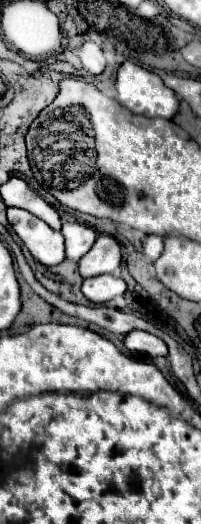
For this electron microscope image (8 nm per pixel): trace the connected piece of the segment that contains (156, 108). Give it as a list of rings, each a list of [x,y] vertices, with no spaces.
[[[124,62],[116,76],[116,100],[134,114],[172,120],[178,114],[176,94],[164,86],[162,78],[134,62]]]

